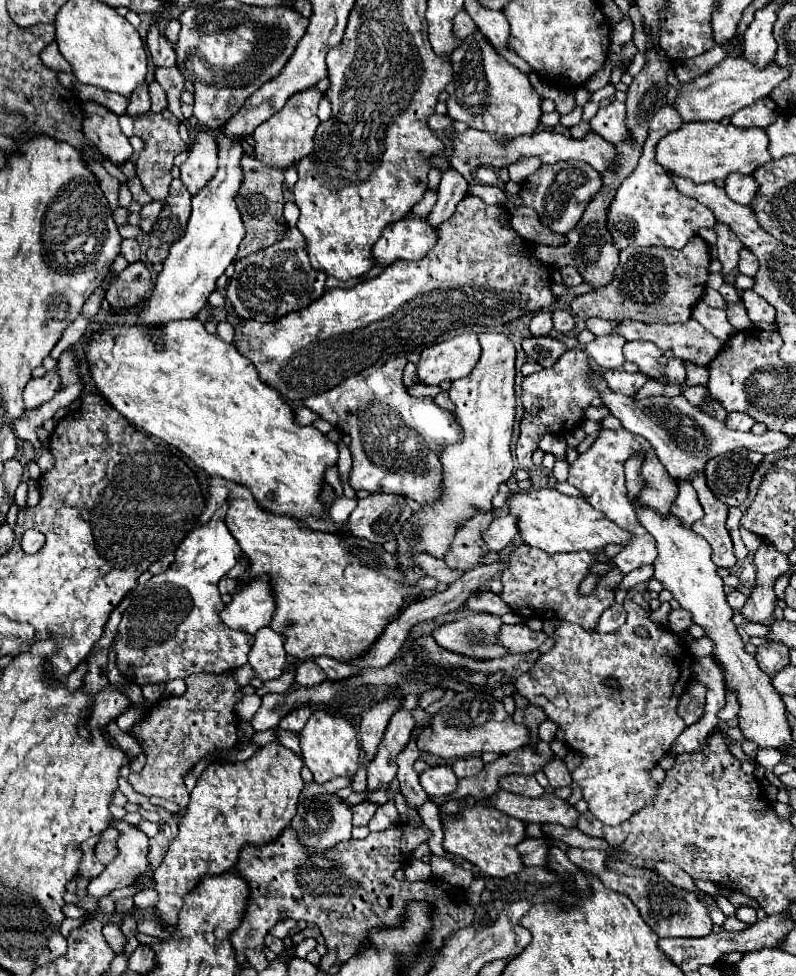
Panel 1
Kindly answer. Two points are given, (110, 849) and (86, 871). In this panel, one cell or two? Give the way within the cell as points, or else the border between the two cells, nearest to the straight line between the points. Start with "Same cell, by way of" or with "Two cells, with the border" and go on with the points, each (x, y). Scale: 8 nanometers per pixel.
Two cells, with the border (100, 841), (96, 845), (95, 856), (99, 859), (99, 862), (101, 862), (101, 864), (103, 864), (104, 867)

